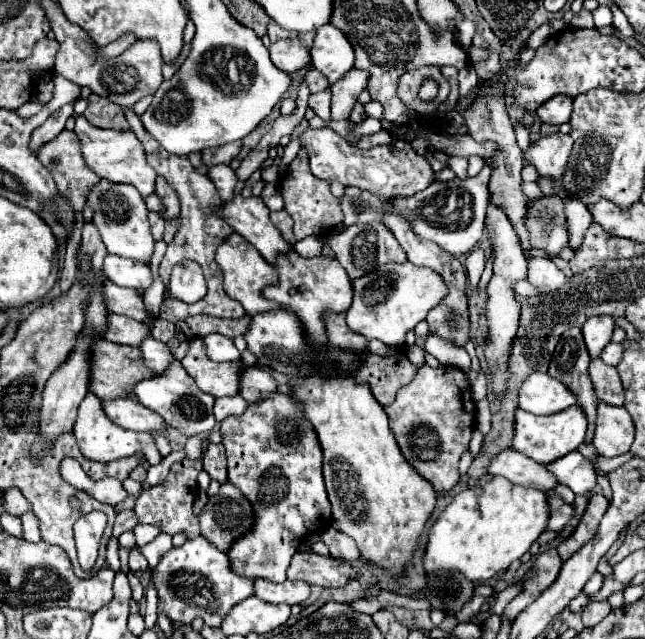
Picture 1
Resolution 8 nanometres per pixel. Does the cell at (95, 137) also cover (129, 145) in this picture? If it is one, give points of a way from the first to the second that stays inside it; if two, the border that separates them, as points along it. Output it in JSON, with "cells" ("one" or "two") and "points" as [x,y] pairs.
{"cells":"one","points":[[115,138]]}

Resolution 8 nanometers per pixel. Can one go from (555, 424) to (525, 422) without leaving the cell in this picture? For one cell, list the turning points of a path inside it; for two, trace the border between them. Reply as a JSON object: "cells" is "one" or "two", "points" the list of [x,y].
{"cells":"one","points":[[541,429]]}

